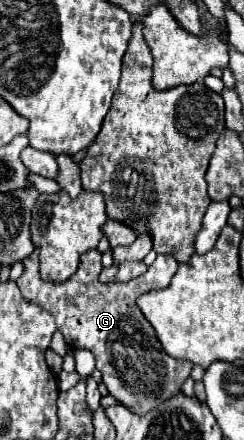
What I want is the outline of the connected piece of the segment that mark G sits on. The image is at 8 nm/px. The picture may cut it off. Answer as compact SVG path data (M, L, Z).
M97 249L83 253L79 269L63 283L47 283L39 277L37 253L31 253L31 257L23 261L23 267L23 275L17 279L23 299L47 309L55 317L57 327L71 349L89 349L95 355L103 383L119 405L137 415L145 415L159 403L181 393L181 385L191 375L193 365L189 365L189 361L175 361L163 351L149 321L145 321L143 313L139 313L139 307L135 305L139 295L153 289L165 289L169 285L177 271L175 259L157 255L147 273L135 281L129 281L127 289L121 293L117 291L113 301L103 295L107 291L107 283L99 283L97 279L101 273L101 253Z

